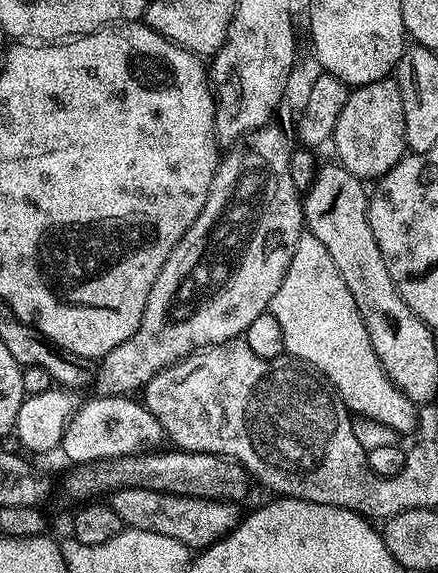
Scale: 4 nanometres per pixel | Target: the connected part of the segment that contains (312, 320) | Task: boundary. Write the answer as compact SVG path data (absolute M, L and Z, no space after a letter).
M302 232L299 243L295 243L295 255L291 255L287 275L279 291L275 291L268 312L273 313L275 319L279 319L279 327L283 330L285 353L291 357L298 357L306 365L318 369L325 380L337 390L350 414L373 417L394 429L399 435L416 431L418 406L414 405L411 399L407 399L407 395L403 395L403 391L399 391L392 379L383 371L375 355L375 347L371 347L371 339L359 315L359 307L355 307L355 299L351 299L351 291L347 291L347 283L343 283L343 275L339 275L339 267L335 267L327 247L323 247L323 243L319 243L319 239L313 233Z

